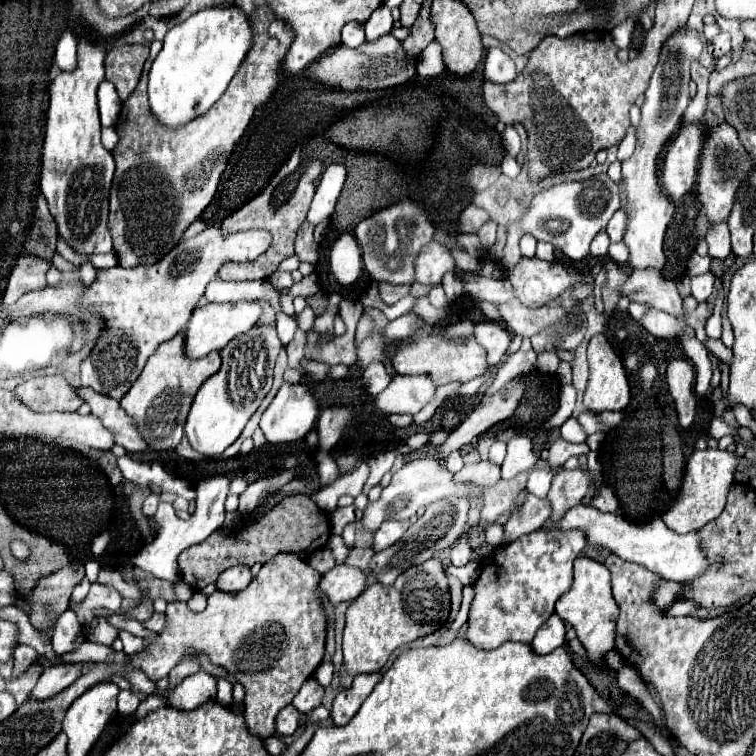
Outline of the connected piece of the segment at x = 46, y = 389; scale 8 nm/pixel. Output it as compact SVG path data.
M59 375L53 377L35 377L35 381L25 381L15 389L15 395L33 411L51 413L51 411L77 411L83 399L77 397L77 391Z

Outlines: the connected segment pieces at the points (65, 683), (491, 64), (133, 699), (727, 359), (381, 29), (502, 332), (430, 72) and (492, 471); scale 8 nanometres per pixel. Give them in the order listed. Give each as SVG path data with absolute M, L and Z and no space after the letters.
M73 665L49 667L39 677L35 689L29 693L29 699L35 699L35 701L51 699L59 695L65 687L69 687L77 677L79 677L79 667L73 667Z
M489 49L487 51L483 71L485 71L485 79L493 81L493 83L509 83L517 75L515 63L501 49Z
M121 691L119 695L119 713L123 715L133 715L135 709L139 707L139 697L133 691Z
M707 339L709 341L709 351L711 353L715 353L723 363L727 363L727 365L731 365L731 355L733 355L733 351L731 349L727 349L721 341L713 341L713 339Z
M381 5L364 23L365 33L367 33L369 41L375 39L375 37L379 37L379 35L388 34L391 27L393 27L393 17L391 10L385 7L385 5Z
M475 323L473 337L487 351L487 365L497 365L511 343L509 331L499 323Z
M431 41L429 47L419 55L417 61L417 73L421 77L437 77L443 71L443 59L441 59L441 47L437 41Z
M481 461L471 466L464 466L454 476L457 483L473 480L483 486L494 485L500 478L500 467L490 463L489 461Z

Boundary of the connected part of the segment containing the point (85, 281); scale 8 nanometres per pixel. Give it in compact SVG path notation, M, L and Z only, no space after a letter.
M85 263L85 265L81 265L79 267L79 283L81 285L91 285L93 283L93 279L95 279L95 267L93 265L89 265L89 263Z

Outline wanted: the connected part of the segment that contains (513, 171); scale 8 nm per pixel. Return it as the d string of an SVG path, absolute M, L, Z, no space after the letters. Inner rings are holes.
M506 155L503 159L501 164L502 172L509 177L517 177L521 171L521 166L517 163L516 158Z

